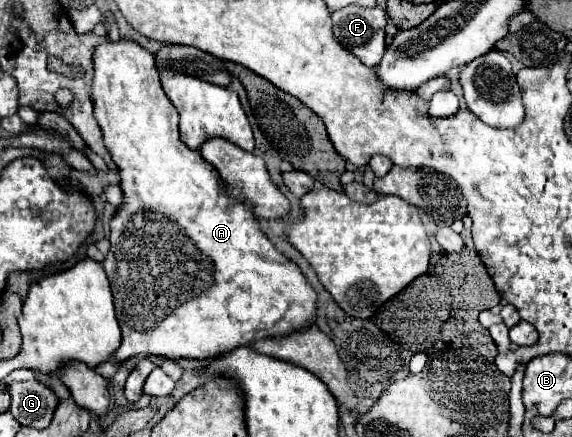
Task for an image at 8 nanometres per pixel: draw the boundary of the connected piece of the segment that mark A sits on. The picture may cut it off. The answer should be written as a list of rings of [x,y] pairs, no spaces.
[[[109,41],[95,49],[93,61],[95,61],[95,79],[93,79],[91,95],[93,95],[93,103],[95,103],[95,119],[99,121],[99,127],[103,131],[105,147],[109,149],[117,169],[119,169],[119,185],[123,191],[123,203],[117,209],[115,217],[111,219],[111,235],[109,235],[111,249],[103,261],[103,267],[109,275],[113,299],[115,299],[117,321],[123,331],[123,343],[115,351],[115,359],[119,363],[127,361],[129,357],[137,357],[137,355],[157,355],[163,359],[209,359],[219,353],[229,353],[237,347],[245,347],[259,337],[263,339],[263,337],[287,335],[291,331],[303,329],[309,323],[313,323],[315,291],[311,291],[311,287],[307,287],[307,279],[303,279],[303,273],[299,271],[299,267],[293,265],[287,257],[279,255],[279,251],[275,251],[275,245],[259,229],[259,223],[251,211],[251,205],[243,205],[241,201],[227,197],[225,185],[219,179],[217,171],[211,167],[211,163],[207,163],[199,151],[191,151],[179,139],[179,127],[177,127],[179,113],[169,103],[169,97],[161,89],[159,71],[155,67],[155,57],[133,41]]]

